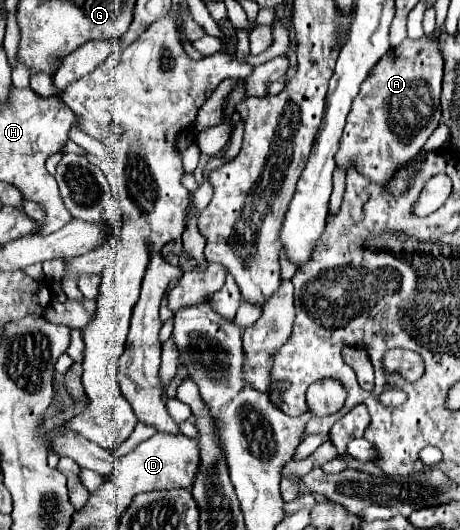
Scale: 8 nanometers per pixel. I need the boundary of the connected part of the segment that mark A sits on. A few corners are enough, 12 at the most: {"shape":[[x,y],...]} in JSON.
{"shape":[[405,39],[361,83],[335,155],[387,183],[441,119],[437,43]]}

